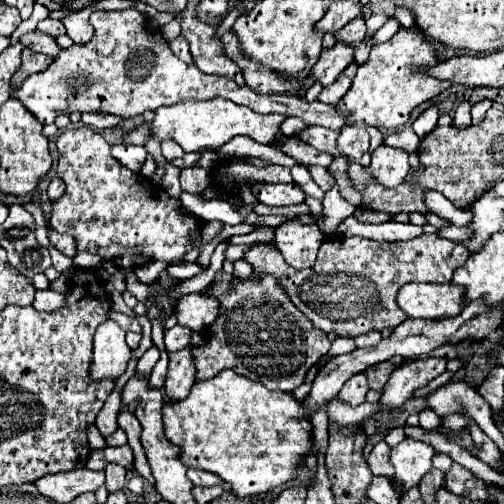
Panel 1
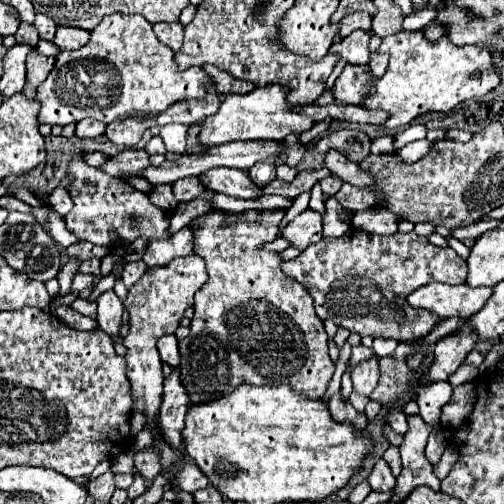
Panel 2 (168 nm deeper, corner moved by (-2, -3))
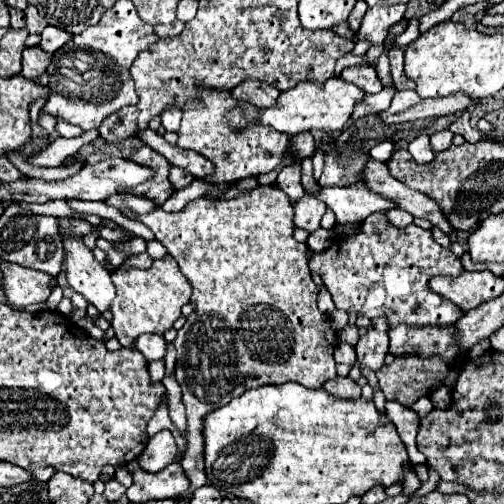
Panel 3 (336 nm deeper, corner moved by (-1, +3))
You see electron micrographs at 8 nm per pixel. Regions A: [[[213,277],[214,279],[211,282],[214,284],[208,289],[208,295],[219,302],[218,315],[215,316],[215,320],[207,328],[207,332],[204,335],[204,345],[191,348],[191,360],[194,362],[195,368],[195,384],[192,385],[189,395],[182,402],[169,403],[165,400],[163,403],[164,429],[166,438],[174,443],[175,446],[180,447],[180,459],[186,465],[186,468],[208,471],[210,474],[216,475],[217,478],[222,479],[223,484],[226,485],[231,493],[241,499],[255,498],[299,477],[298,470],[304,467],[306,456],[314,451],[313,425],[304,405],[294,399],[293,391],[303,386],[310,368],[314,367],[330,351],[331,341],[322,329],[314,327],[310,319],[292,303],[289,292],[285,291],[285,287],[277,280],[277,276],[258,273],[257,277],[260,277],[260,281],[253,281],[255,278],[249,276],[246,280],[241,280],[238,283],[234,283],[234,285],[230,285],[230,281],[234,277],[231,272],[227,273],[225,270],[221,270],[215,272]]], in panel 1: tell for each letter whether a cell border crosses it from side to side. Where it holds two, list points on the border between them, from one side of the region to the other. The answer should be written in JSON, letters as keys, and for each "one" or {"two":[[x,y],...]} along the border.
{"A":{"two":[[195,382],[205,381],[221,370],[230,369],[258,380],[268,388],[292,394]]}}

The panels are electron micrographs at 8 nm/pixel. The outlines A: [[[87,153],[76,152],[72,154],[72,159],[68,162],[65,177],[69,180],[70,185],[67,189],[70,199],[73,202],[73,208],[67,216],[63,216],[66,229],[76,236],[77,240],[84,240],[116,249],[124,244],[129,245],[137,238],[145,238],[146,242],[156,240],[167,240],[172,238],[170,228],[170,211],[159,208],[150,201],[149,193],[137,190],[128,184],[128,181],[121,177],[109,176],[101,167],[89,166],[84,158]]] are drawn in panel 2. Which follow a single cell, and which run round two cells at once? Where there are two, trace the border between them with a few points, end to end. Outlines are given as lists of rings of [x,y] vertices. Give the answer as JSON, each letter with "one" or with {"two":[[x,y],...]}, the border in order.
{"A":"one"}

